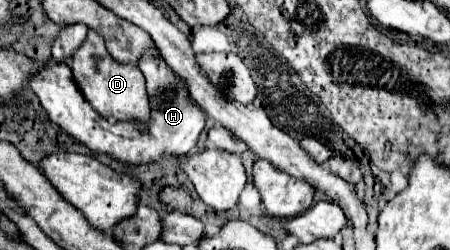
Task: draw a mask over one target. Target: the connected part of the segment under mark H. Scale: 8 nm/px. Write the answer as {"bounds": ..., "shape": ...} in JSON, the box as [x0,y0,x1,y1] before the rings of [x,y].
{"bounds":[30,48,206,164],"shape":[[[158,48],[146,50],[138,60],[138,68],[146,76],[146,92],[150,100],[150,128],[146,128],[146,132],[138,132],[138,124],[110,124],[106,118],[98,116],[78,90],[66,62],[56,64],[54,60],[48,60],[34,76],[30,76],[30,88],[40,98],[40,104],[50,114],[50,120],[94,152],[108,154],[126,164],[156,162],[164,154],[174,158],[192,152],[206,126],[206,112],[198,108],[198,104],[190,98],[186,84],[182,84],[182,80],[174,76],[174,70],[162,60],[162,56],[158,56]]]}

